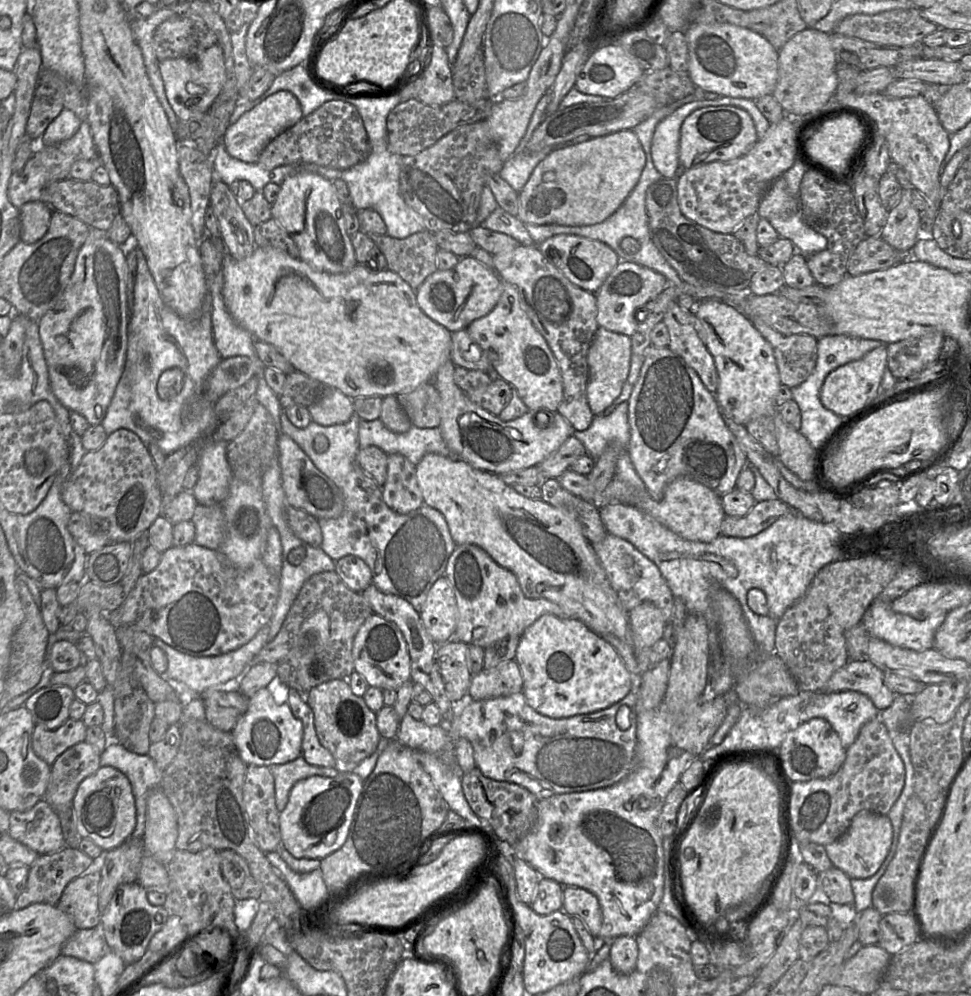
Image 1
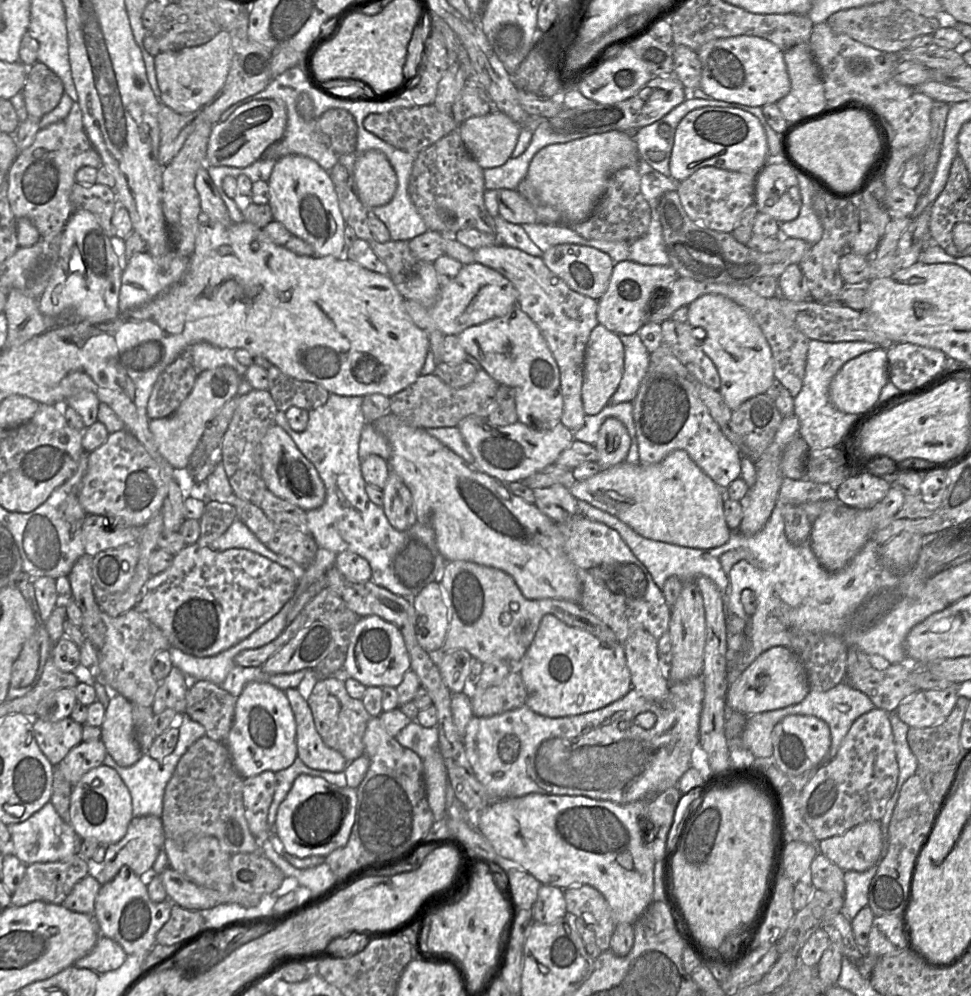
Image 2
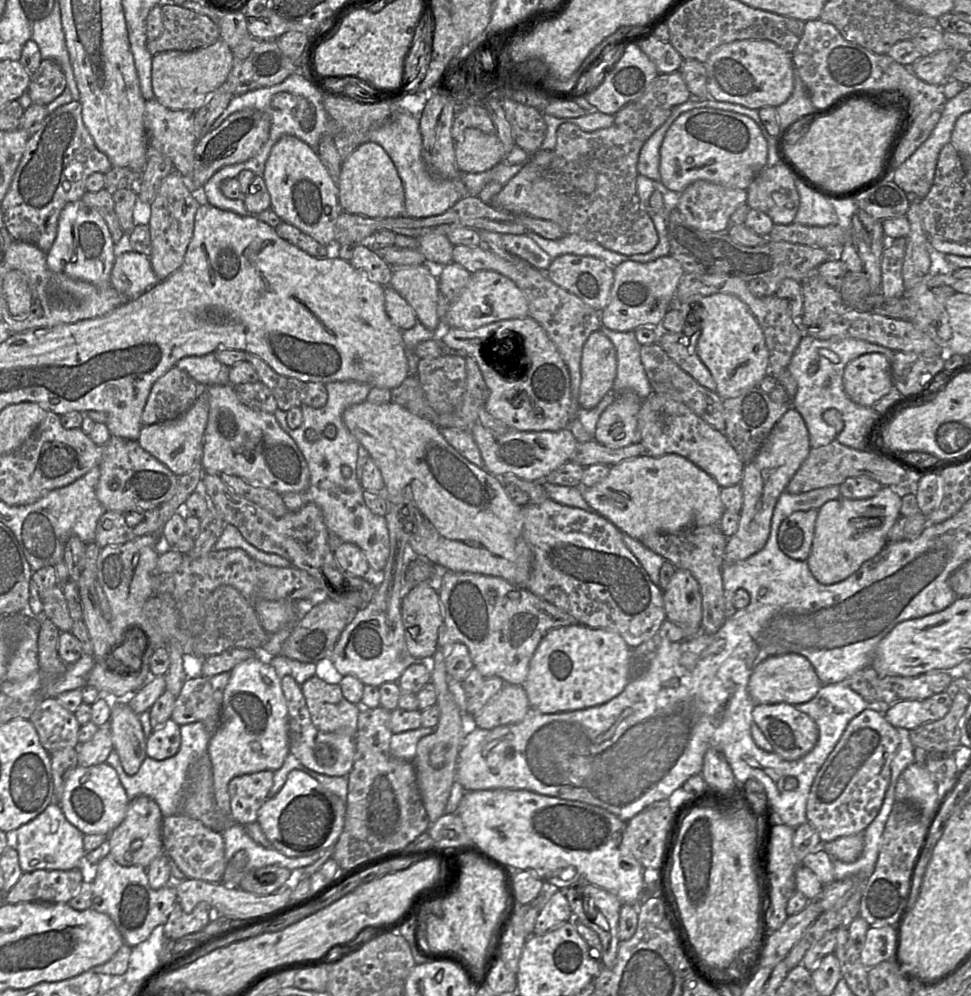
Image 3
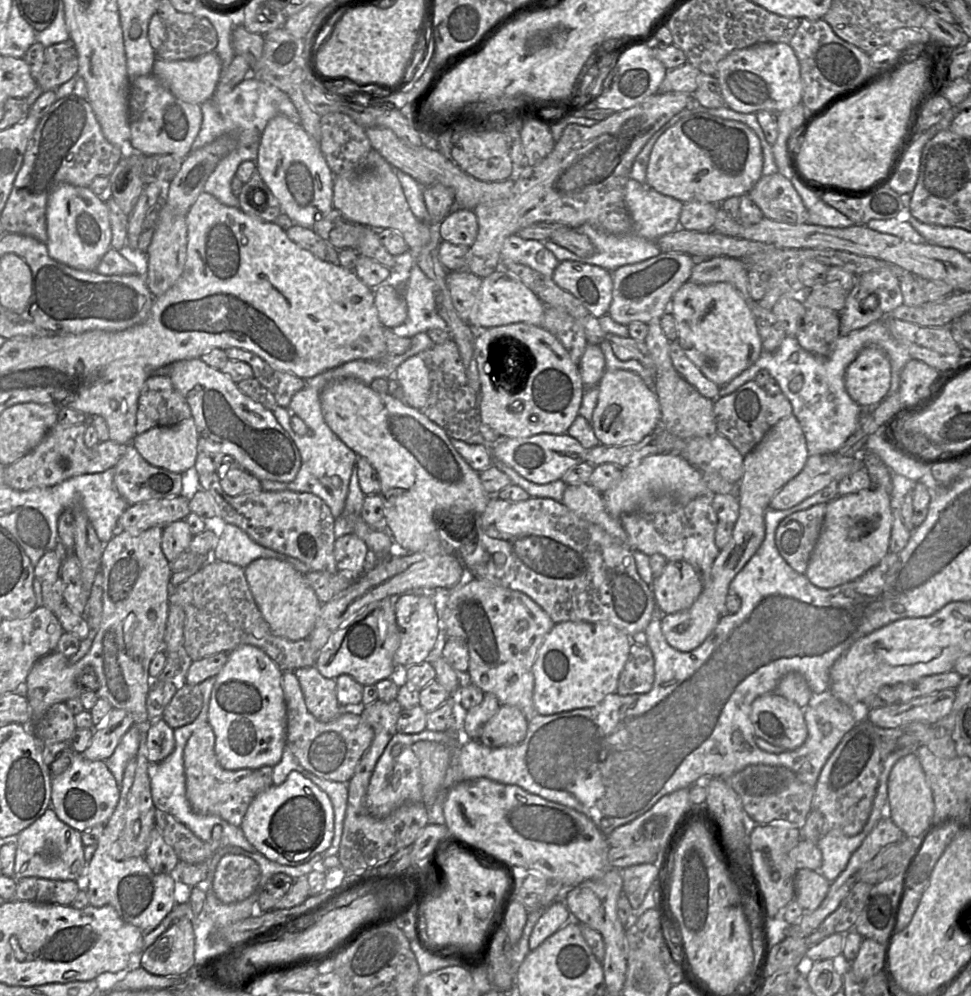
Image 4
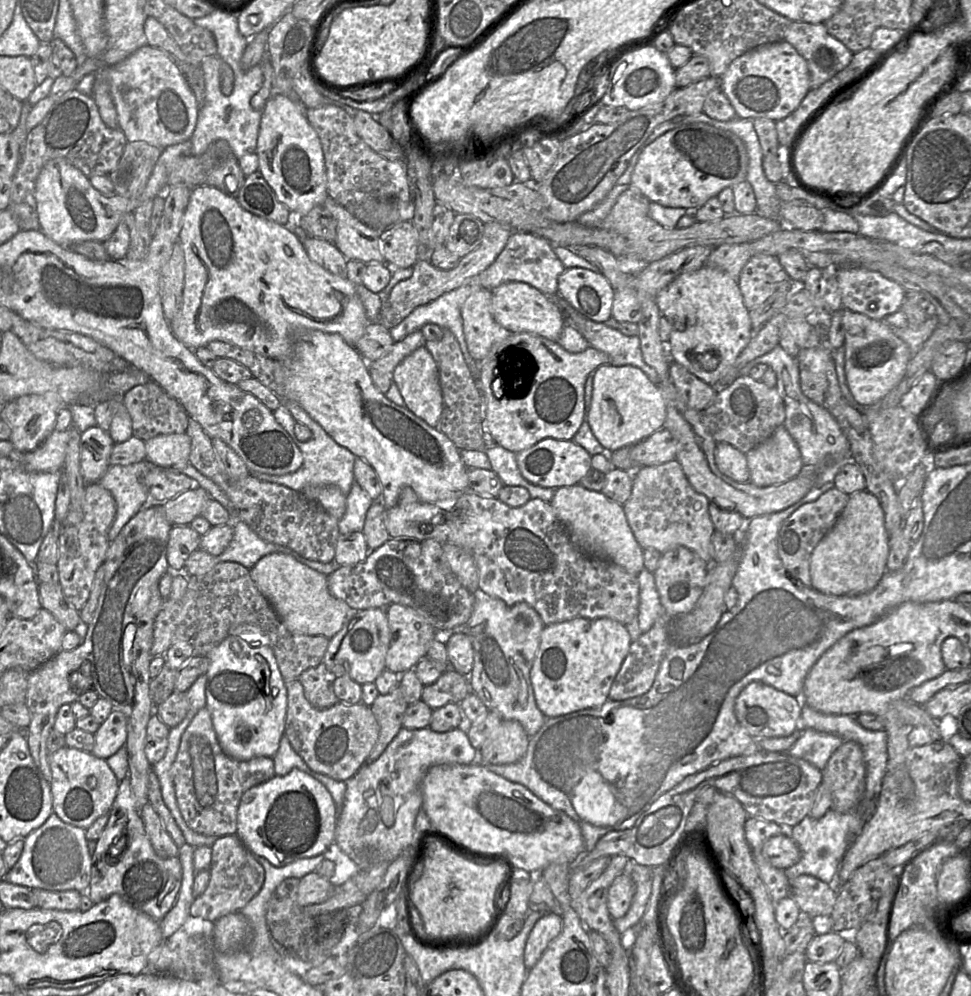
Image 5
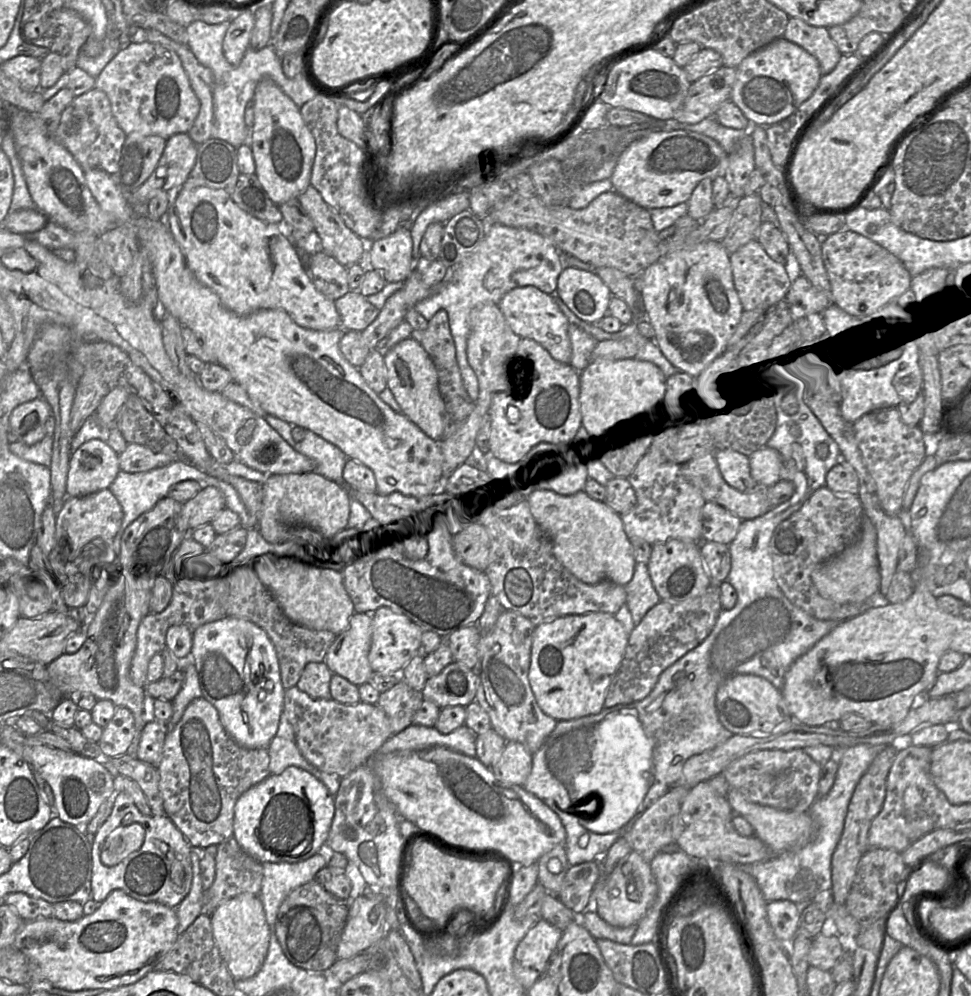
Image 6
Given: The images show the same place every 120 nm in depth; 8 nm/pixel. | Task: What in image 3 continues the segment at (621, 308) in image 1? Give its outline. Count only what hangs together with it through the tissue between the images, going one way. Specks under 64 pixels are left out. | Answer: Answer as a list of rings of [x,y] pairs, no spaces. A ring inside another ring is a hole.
[[[672,256],[651,262],[624,261],[613,268],[613,284],[606,307],[601,311],[601,323],[608,329],[627,332],[640,326],[654,329],[672,306],[677,287],[685,272]]]

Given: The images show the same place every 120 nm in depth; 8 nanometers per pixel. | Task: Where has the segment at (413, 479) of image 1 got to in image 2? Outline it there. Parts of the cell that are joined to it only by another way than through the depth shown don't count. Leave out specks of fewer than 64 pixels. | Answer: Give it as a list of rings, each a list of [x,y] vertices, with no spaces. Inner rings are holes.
[[[391,469],[382,492],[382,508],[392,527],[398,531],[411,528],[417,522],[412,494]]]

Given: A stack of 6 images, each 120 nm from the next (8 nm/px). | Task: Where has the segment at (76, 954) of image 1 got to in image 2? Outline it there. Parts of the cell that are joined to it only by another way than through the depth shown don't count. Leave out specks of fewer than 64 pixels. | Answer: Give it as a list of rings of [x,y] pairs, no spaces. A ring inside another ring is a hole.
[[[100,935],[94,948],[84,957],[77,960],[77,968],[89,969],[98,974],[118,969],[127,958],[123,948],[111,938]]]

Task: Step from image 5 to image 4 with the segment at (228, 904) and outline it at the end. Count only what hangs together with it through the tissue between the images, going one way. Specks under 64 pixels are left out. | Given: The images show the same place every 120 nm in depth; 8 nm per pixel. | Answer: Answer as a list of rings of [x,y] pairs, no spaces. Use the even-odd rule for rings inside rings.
[[[242,854],[224,855],[215,870],[212,890],[223,903],[236,903],[251,896],[260,881],[260,867]]]

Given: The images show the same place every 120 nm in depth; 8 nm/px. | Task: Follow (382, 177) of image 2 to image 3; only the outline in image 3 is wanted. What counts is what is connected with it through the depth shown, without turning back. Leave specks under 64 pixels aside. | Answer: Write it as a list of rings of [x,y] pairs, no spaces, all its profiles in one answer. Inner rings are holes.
[[[374,142],[361,144],[342,162],[337,188],[340,212],[369,218],[392,218],[405,214],[402,181],[386,151]]]

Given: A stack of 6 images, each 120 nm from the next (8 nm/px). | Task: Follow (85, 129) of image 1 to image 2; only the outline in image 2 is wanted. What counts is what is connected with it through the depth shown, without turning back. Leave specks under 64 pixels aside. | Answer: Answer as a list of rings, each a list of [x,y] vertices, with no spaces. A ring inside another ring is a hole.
[[[74,102],[66,118],[40,129],[33,143],[19,152],[10,167],[7,197],[14,216],[28,218],[41,238],[61,232],[74,212],[70,193],[76,183],[76,172],[84,166],[98,169],[102,165],[100,155],[85,132],[81,108]]]

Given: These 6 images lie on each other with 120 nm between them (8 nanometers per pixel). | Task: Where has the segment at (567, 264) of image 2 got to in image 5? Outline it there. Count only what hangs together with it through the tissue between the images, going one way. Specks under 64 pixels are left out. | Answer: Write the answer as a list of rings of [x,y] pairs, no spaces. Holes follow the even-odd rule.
[[[565,269],[558,277],[558,294],[589,320],[605,323],[611,317],[614,289],[600,272]]]

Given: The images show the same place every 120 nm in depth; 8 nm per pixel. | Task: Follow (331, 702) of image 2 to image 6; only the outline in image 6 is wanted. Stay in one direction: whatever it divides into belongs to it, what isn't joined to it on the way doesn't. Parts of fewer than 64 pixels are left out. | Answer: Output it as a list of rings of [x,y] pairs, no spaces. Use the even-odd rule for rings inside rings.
[[[324,661],[311,662],[305,666],[296,686],[314,699],[331,699],[332,674]]]

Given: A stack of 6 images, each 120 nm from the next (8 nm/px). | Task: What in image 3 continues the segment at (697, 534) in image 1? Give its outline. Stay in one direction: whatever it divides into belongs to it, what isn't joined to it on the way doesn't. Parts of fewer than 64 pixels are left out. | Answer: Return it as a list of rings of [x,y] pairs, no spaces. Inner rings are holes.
[[[642,454],[610,466],[608,475],[589,488],[580,488],[584,500],[594,512],[610,521],[622,533],[641,540],[651,533],[677,533],[691,526],[719,525],[725,510],[717,482],[687,458],[675,454],[653,457]]]

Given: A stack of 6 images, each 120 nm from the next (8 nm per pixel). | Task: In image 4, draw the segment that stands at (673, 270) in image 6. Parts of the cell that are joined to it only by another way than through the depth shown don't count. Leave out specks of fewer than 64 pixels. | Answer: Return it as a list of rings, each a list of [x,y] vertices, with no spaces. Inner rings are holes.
[[[687,281],[673,295],[668,313],[674,316],[678,334],[677,341],[687,357],[709,380],[720,387],[750,367],[763,351],[750,306],[730,283],[700,285]]]

